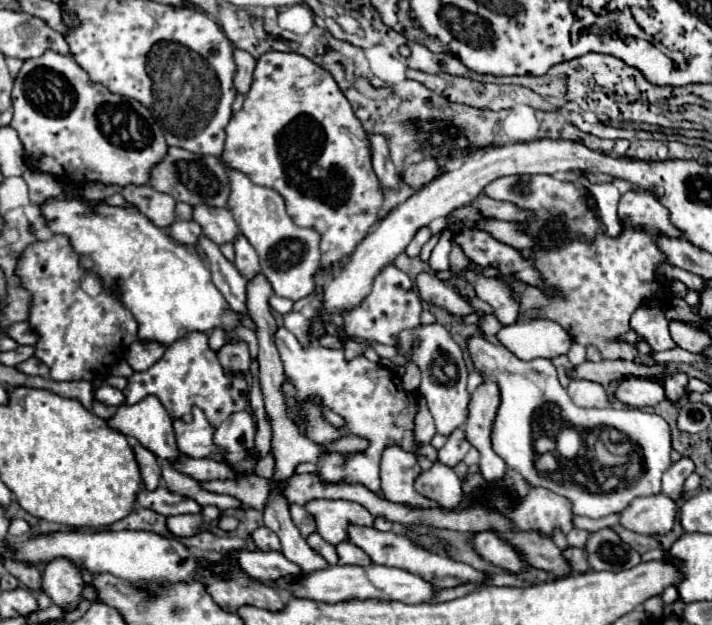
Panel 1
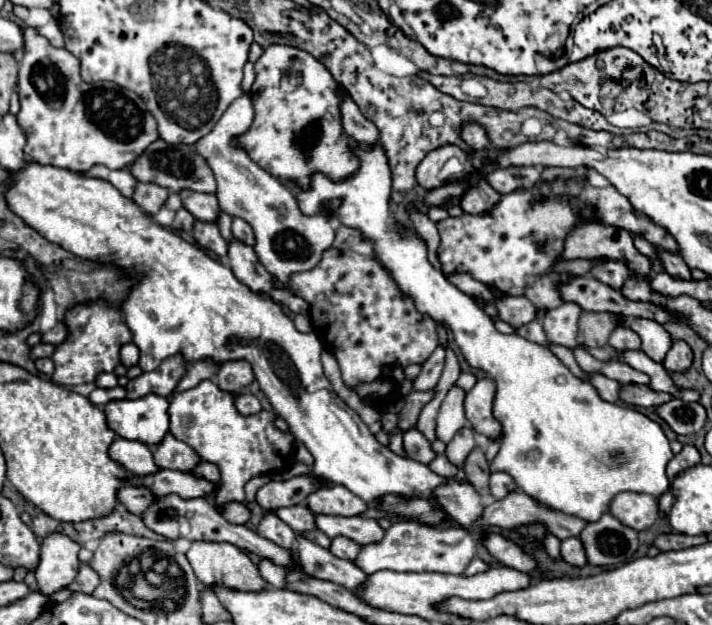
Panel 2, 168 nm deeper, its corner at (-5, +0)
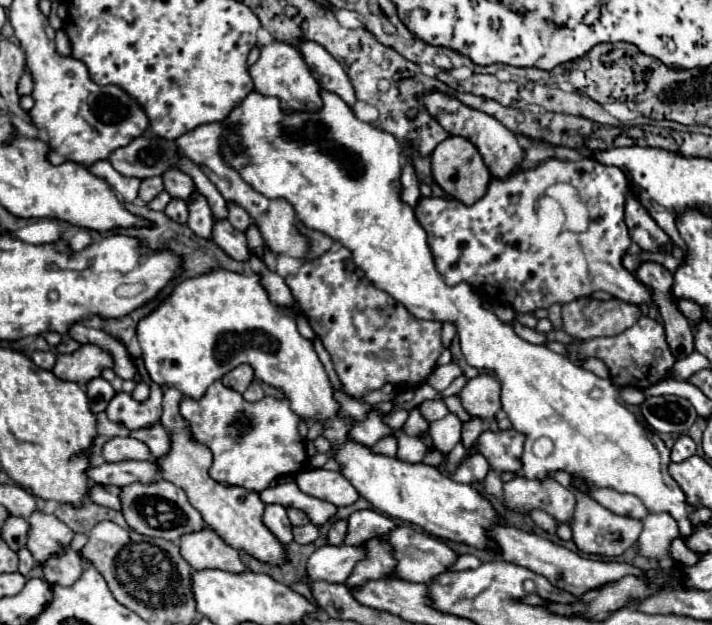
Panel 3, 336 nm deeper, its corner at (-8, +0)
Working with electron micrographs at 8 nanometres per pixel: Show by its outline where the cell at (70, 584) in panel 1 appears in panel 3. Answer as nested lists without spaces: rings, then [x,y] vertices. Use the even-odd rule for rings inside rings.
[[[38,509],[28,519],[28,525],[30,531],[28,531],[26,547],[32,551],[38,563],[46,561],[54,553],[62,553],[64,547],[70,545],[74,537],[72,529],[68,529],[68,525],[62,523],[56,515],[48,515]]]

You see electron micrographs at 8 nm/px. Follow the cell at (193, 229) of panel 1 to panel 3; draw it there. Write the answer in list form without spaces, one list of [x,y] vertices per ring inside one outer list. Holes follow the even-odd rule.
[[[172,199],[172,201],[166,205],[164,213],[166,213],[170,219],[178,221],[178,223],[186,223],[186,219],[188,219],[186,201],[184,201],[184,199]]]

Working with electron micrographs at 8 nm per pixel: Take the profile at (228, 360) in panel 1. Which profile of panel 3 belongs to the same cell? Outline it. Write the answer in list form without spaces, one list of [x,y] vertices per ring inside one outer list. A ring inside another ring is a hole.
[[[240,365],[234,371],[226,373],[222,377],[222,383],[228,385],[230,389],[236,389],[238,393],[244,393],[244,389],[252,383],[252,379],[254,379],[254,369],[250,365]]]

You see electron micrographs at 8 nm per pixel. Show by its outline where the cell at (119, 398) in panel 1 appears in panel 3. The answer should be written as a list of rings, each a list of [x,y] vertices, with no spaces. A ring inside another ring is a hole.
[[[96,377],[92,381],[86,383],[86,395],[88,395],[88,401],[90,401],[90,411],[94,415],[102,413],[108,405],[108,401],[114,397],[114,389],[108,381],[104,381],[102,377]]]

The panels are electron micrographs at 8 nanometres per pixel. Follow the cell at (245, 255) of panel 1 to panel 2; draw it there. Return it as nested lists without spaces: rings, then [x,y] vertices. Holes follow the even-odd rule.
[[[239,217],[233,219],[233,235],[235,235],[237,241],[241,241],[241,243],[245,243],[245,245],[251,245],[251,247],[255,245],[255,235],[253,235],[251,225],[249,225],[247,221],[239,219]]]

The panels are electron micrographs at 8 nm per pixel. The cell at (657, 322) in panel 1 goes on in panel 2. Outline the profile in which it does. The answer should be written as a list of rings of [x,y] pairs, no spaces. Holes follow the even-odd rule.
[[[629,319],[629,327],[641,337],[643,353],[661,363],[673,345],[669,331],[653,319]]]

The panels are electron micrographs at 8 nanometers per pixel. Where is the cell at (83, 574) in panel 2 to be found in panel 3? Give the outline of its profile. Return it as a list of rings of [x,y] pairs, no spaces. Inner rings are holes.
[[[66,547],[60,555],[52,555],[40,567],[50,585],[72,585],[82,573],[82,559],[76,551]]]

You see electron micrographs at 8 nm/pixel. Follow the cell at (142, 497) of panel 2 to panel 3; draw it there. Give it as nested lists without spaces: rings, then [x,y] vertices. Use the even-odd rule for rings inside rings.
[[[90,485],[86,497],[98,505],[104,505],[104,507],[110,507],[110,509],[120,509],[120,489],[114,487],[114,485]]]

